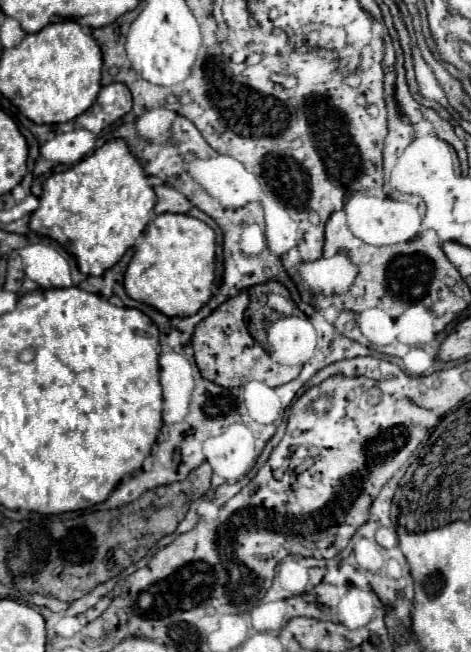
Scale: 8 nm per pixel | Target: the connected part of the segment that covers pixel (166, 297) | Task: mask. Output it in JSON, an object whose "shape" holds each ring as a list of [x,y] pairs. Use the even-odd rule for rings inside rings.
{"shape":[[[160,214],[156,216],[142,240],[136,246],[136,252],[128,264],[128,270],[124,274],[124,288],[126,294],[138,302],[150,304],[158,308],[166,316],[192,316],[196,314],[212,296],[212,284],[214,284],[214,230],[200,222],[198,218],[186,216],[186,214]]]}

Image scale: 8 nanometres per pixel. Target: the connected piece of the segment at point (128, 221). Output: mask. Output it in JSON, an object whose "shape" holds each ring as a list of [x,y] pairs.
{"shape":[[[110,140],[76,166],[46,178],[42,186],[40,206],[30,216],[30,230],[40,236],[52,238],[62,248],[66,248],[66,252],[70,252],[76,258],[76,264],[82,274],[100,276],[104,270],[112,268],[128,248],[134,246],[136,238],[140,236],[140,230],[144,232],[146,224],[150,222],[154,204],[156,194],[148,186],[146,174],[138,164],[138,160],[128,152],[124,140]]]}

